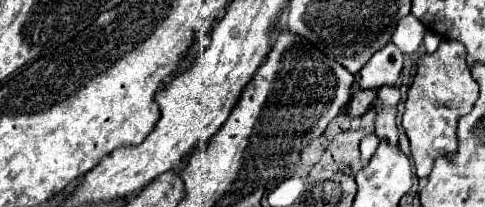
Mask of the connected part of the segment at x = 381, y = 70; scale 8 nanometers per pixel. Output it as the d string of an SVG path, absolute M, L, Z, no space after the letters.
M390 42L378 50L366 68L362 68L360 88L382 88L396 84L404 66L404 54Z

